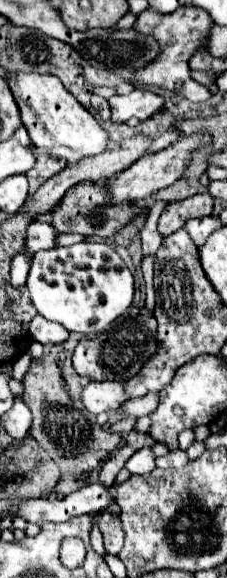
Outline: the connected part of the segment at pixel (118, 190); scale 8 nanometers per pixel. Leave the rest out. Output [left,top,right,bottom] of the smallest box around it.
[109,131,209,203]

